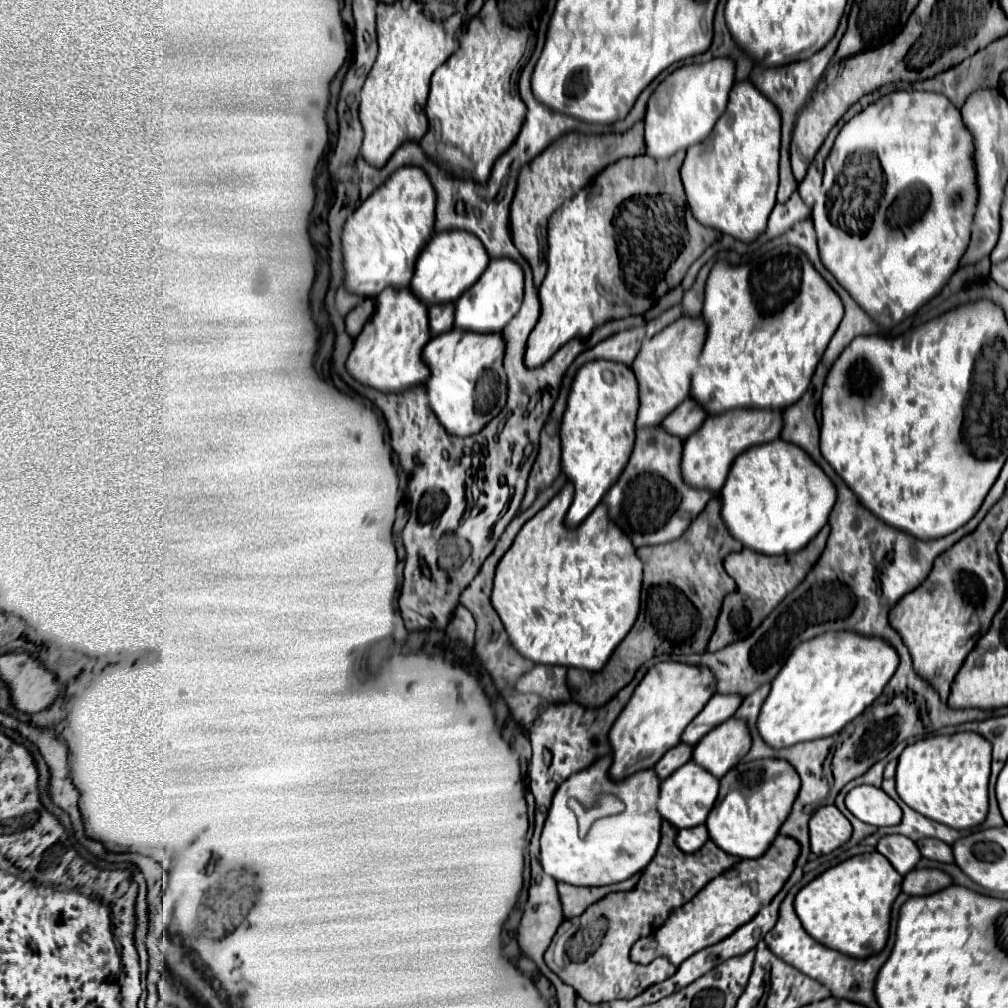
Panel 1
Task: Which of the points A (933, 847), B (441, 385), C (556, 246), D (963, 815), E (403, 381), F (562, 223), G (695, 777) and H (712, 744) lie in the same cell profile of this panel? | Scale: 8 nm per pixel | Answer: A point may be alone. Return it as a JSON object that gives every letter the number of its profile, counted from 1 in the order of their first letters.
{"A":1,"B":2,"C":3,"D":4,"E":5,"F":3,"G":6,"H":7}

